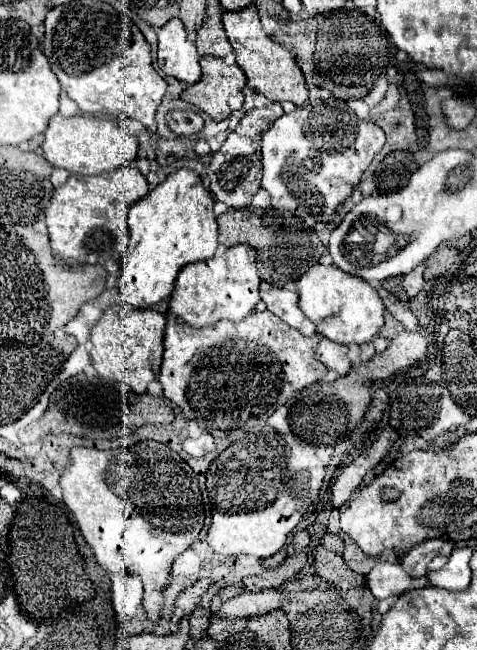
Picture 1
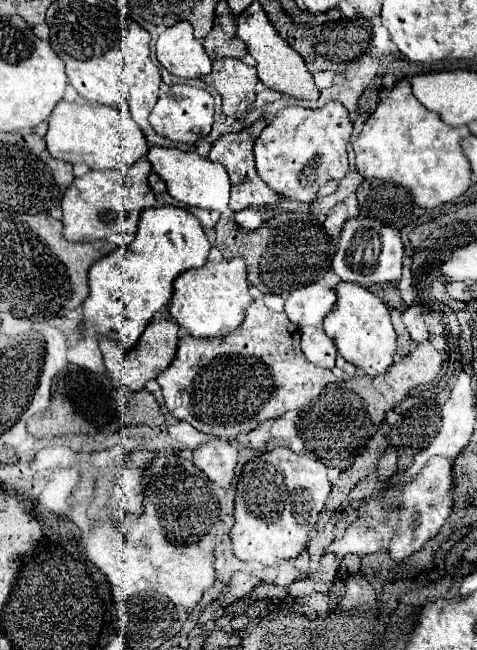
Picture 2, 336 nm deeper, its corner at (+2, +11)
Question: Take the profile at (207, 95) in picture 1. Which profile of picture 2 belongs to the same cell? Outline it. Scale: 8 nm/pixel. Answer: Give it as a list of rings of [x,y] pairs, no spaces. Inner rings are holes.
[[[214,60],[212,72],[204,78],[222,96],[222,112],[230,118],[242,118],[246,108],[256,100],[256,68],[240,60]]]

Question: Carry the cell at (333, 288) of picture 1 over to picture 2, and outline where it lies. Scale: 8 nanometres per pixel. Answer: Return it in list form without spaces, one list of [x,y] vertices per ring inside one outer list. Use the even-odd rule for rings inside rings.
[[[340,282],[336,286],[336,294],[336,312],[330,312],[324,318],[326,336],[334,342],[338,354],[346,362],[362,368],[368,376],[380,376],[388,372],[396,354],[396,332],[392,328],[388,308],[376,294],[360,288],[358,284]]]

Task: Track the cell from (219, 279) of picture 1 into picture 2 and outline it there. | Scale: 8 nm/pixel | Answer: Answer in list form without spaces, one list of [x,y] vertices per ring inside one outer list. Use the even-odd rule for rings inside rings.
[[[232,258],[218,264],[206,262],[202,268],[178,276],[170,300],[170,314],[194,338],[224,338],[244,322],[250,304],[252,296],[248,294],[244,258]]]

